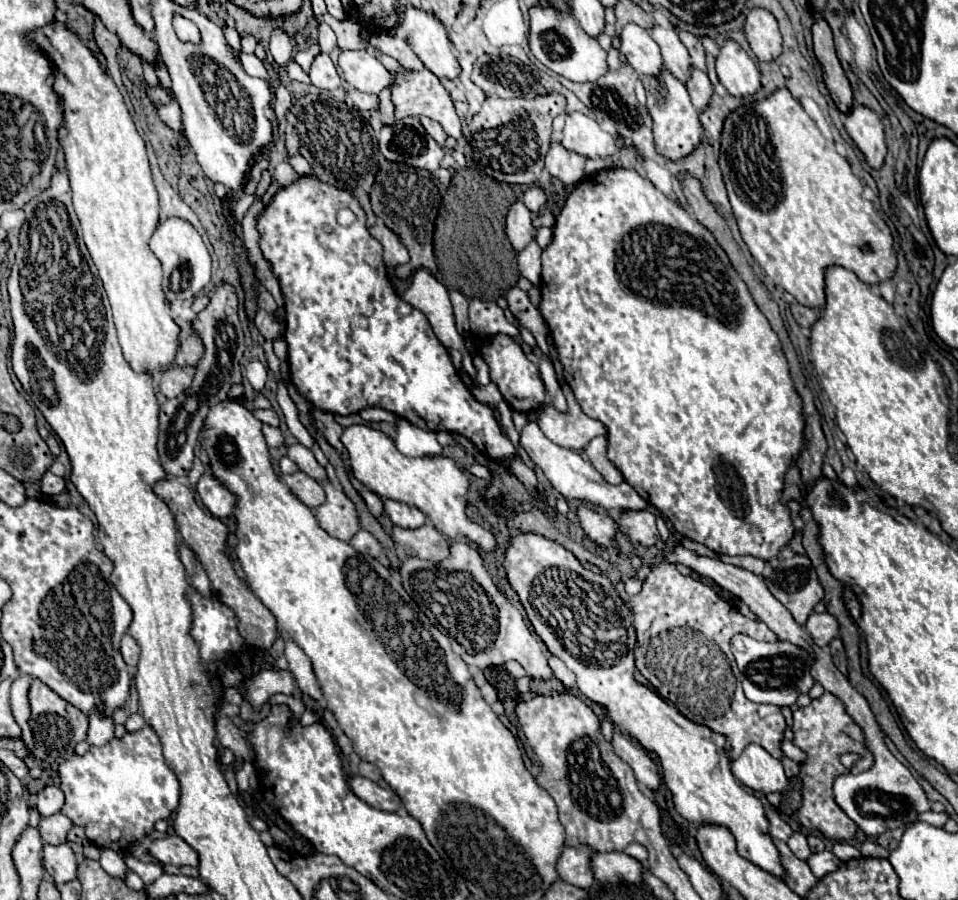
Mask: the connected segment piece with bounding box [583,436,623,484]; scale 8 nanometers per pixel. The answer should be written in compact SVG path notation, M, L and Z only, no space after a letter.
M597 436L593 438L583 452L589 456L589 460L593 462L593 466L605 476L605 480L609 480L611 484L619 484L623 480L623 474L619 472L619 468L607 458L607 436Z

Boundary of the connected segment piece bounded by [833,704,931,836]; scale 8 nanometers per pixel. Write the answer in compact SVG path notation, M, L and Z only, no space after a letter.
M853 704L847 708L851 718L863 728L865 732L865 744L875 756L873 768L859 772L859 774L843 774L837 776L833 784L835 802L841 806L841 810L867 834L867 836L879 836L887 830L895 830L899 826L911 826L917 822L917 816L931 810L931 804L925 796L925 790L921 784L913 778L913 774L889 752L889 748L883 742L883 732L875 720L875 714L871 712L869 704Z

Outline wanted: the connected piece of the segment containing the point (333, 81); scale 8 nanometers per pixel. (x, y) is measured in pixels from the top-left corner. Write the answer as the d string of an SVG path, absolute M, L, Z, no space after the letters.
M319 54L311 66L309 72L311 82L321 90L337 90L341 86L341 76L337 72L337 66L327 54Z

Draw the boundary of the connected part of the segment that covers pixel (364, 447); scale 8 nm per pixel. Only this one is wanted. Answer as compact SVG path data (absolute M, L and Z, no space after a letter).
M349 426L345 428L341 442L349 452L349 464L353 474L359 482L363 482L371 492L379 494L381 498L391 498L409 506L419 508L427 514L433 526L451 540L468 538L483 552L495 552L497 540L491 530L475 524L467 516L467 490L469 478L465 470L451 458L445 456L423 456L423 458L409 458L403 456L393 440L379 430L369 426Z

